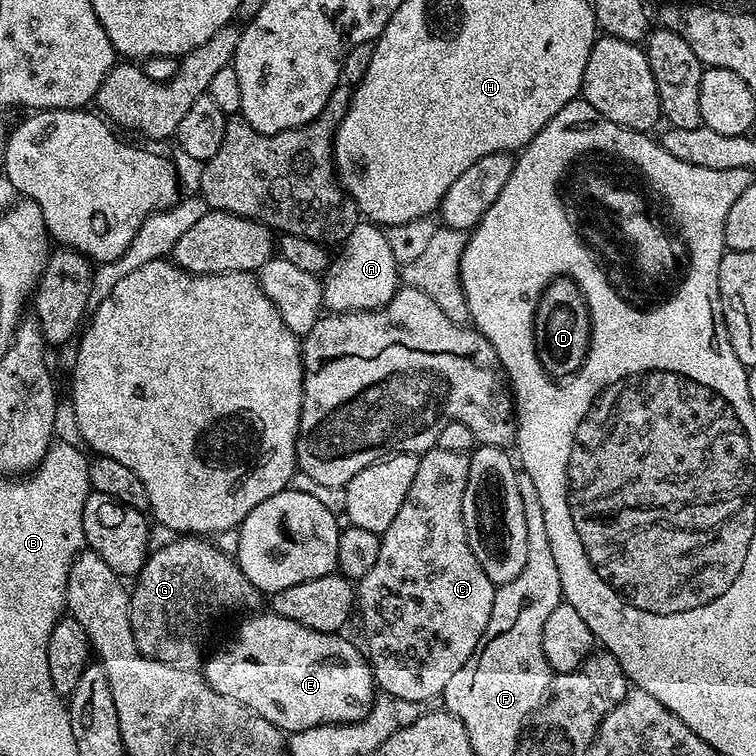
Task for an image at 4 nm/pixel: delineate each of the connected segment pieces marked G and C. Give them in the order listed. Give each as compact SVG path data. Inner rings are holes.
M180 534L168 544L157 547L149 555L133 584L136 585L131 585L130 588L128 613L138 650L143 656L179 668L201 667L202 657L205 655L204 620L210 619L211 616L228 616L231 612L247 613L249 610L259 609L256 607L262 600L261 592L252 585L250 578L246 578L246 574L242 574L235 559L217 547L211 539L201 538L196 534Z
M435 447L428 449L420 456L418 474L414 474L414 482L410 482L410 490L406 494L406 502L398 509L394 522L390 522L388 529L380 536L378 562L370 566L370 570L358 582L358 620L364 623L364 636L368 639L366 659L372 665L372 676L376 680L376 687L383 695L392 700L406 699L411 702L432 702L432 699L443 697L446 682L450 677L462 670L462 666L474 654L482 634L486 630L486 622L490 622L490 610L494 610L494 598L497 585L486 578L486 570L478 566L478 558L474 558L474 550L470 550L470 542L466 538L466 526L462 518L462 494L466 494L466 478L470 474L470 459L465 454L453 454L450 450Z

